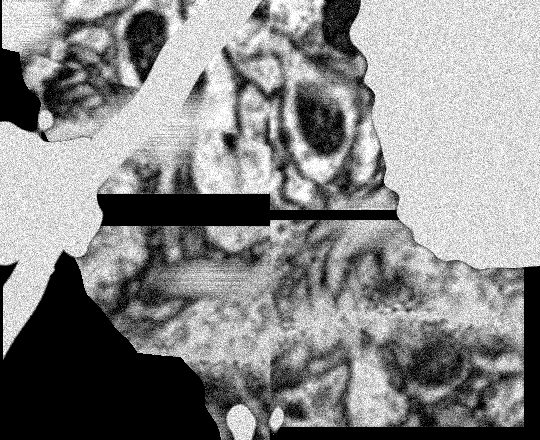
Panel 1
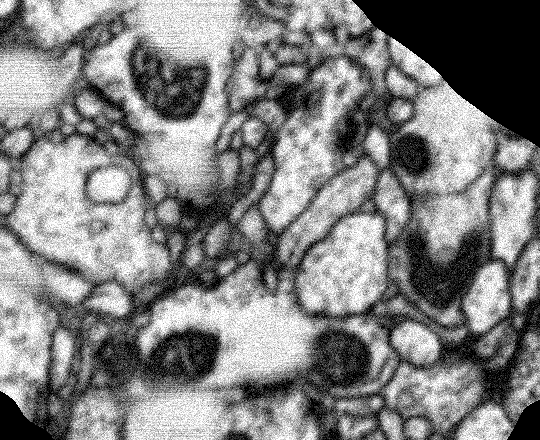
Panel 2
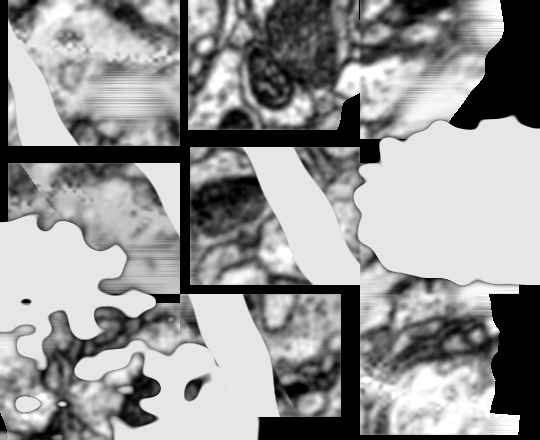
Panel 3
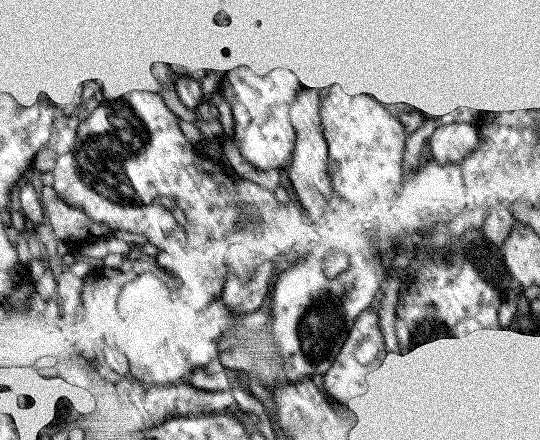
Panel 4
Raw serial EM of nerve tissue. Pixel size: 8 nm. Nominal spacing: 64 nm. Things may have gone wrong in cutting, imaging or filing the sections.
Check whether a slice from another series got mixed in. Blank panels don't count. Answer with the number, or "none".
1

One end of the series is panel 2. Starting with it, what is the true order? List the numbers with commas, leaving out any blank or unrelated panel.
2, 4, 3

